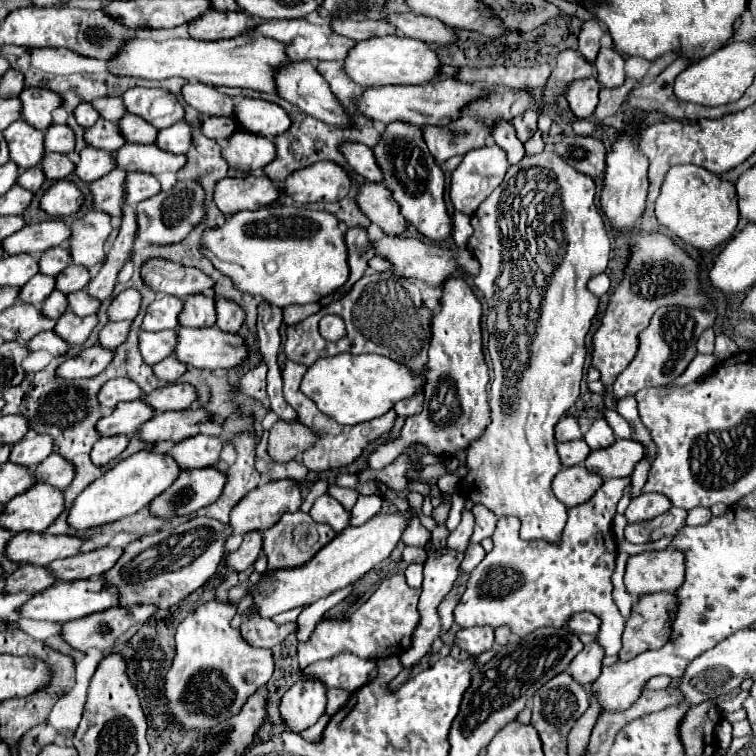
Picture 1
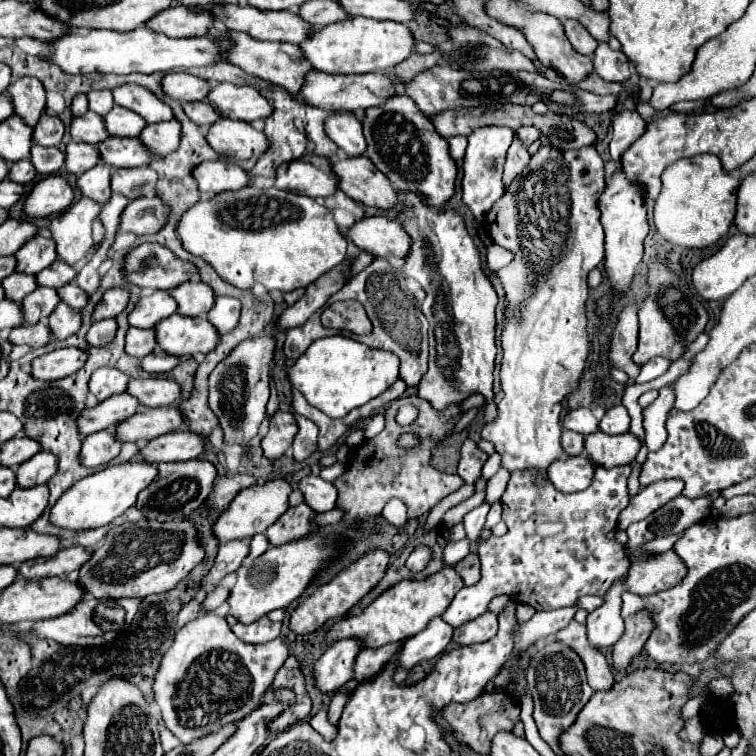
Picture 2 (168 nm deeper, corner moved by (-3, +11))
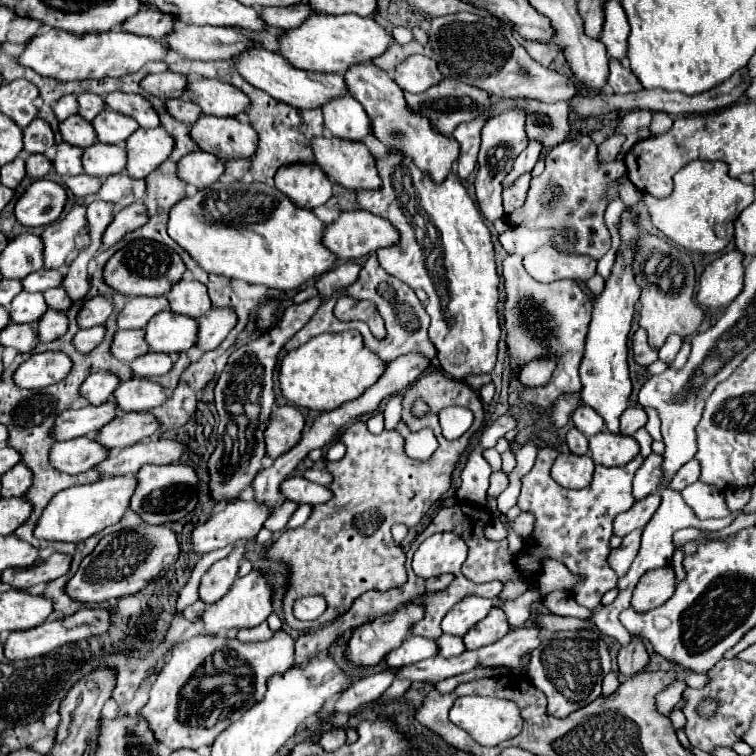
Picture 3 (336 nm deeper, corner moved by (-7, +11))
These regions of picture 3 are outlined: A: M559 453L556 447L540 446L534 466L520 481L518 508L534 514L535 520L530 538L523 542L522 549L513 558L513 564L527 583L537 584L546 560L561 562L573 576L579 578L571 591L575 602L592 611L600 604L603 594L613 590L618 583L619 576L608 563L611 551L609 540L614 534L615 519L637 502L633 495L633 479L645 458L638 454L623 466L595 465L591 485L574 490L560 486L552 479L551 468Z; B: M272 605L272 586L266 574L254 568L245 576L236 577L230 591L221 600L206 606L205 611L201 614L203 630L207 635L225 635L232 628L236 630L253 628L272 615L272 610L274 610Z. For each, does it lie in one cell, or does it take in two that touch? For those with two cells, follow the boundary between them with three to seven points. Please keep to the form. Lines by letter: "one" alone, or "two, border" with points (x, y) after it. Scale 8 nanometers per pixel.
A: one
B: one

